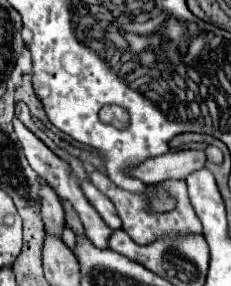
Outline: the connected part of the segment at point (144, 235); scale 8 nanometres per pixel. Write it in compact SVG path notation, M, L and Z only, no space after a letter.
M94 170L88 178L90 178L90 182L92 182L98 190L102 190L102 192L114 202L114 206L116 206L116 210L118 210L118 216L122 218L124 232L128 232L128 236L130 236L136 244L146 246L146 244L156 242L156 238L170 238L170 236L174 236L174 234L204 234L204 230L202 230L202 226L200 226L200 220L198 220L198 216L196 216L196 212L192 210L192 204L190 204L190 200L188 200L188 192L186 192L186 182L184 182L184 180L166 180L166 182L162 182L162 184L166 184L168 192L178 200L176 210L172 210L172 212L168 212L168 214L150 214L150 212L144 210L144 202L142 202L142 200L146 200L144 196L136 196L136 194L132 194L132 192L126 192L126 190L118 188L106 174L100 174L98 170Z

